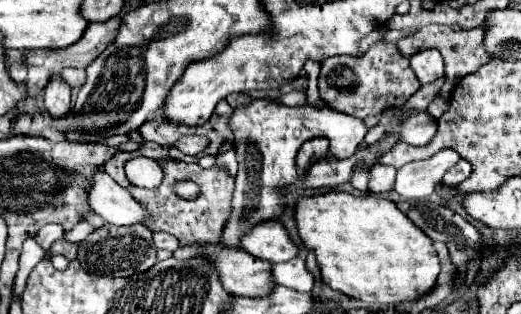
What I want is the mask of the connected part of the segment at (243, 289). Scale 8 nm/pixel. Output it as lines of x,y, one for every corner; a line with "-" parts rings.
189,245
189,247
179,247
173,257
177,259
189,259
193,255
207,255
209,259
215,261
215,267
221,273
221,283
227,291
241,295
241,297
261,297
269,291
273,291
275,283
273,283
273,263
265,263
253,255
249,255
247,251
239,251
239,249
231,249
231,247
221,247
221,245

